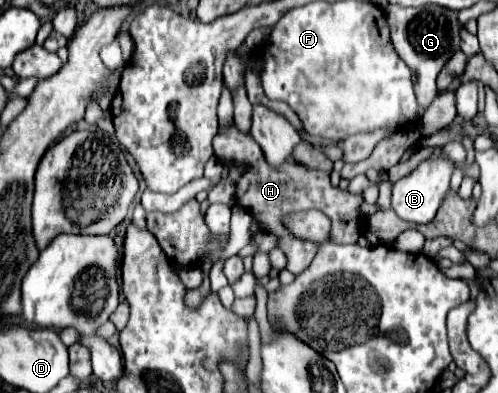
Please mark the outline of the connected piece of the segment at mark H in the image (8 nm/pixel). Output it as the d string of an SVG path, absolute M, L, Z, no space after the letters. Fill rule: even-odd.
M230 126L226 130L218 130L218 134L214 138L214 154L218 158L232 158L232 160L238 160L238 162L248 162L248 168L240 176L240 182L238 182L238 188L236 188L236 200L246 210L250 210L266 226L268 232L272 232L280 238L278 248L286 254L286 258L288 258L286 268L292 274L300 274L312 262L312 258L316 256L318 246L314 242L308 242L308 240L298 240L284 226L282 220L286 216L290 216L294 212L302 212L302 210L320 210L332 220L332 230L330 230L330 240L332 242L354 244L356 238L360 236L362 220L360 220L358 208L362 204L362 194L354 196L354 194L348 194L346 190L332 188L328 174L324 174L320 170L306 170L296 162L288 162L280 170L270 168L264 160L264 154L262 154L260 146L252 140L252 136L240 134L234 126Z

